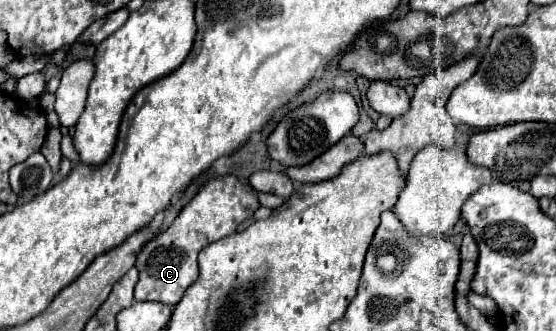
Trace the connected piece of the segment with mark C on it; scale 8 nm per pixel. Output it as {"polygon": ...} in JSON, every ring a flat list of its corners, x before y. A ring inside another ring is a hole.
{"polygon":[[223,175,217,179,209,179,197,195,181,209,173,225,149,241,137,259,139,281,135,285,137,301,157,301,165,305,177,305,185,293,185,289,197,281,197,255,209,243,215,243,223,237,235,233,237,225,245,219,253,217,255,209,259,209,259,201,255,197,255,189,243,185,233,175]]}

